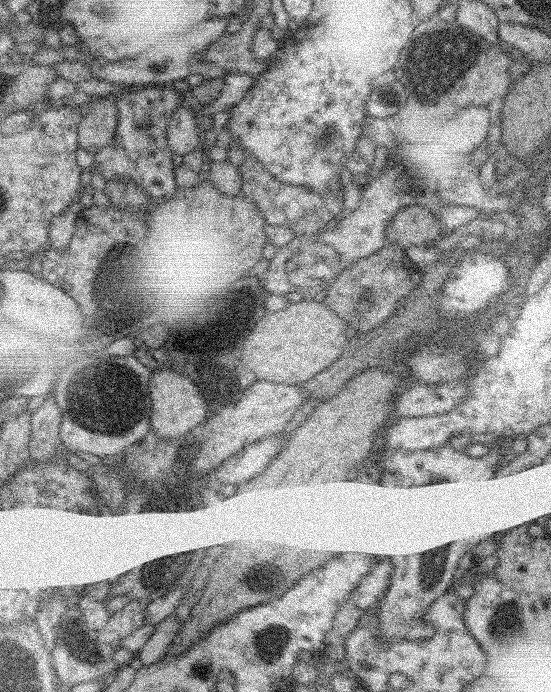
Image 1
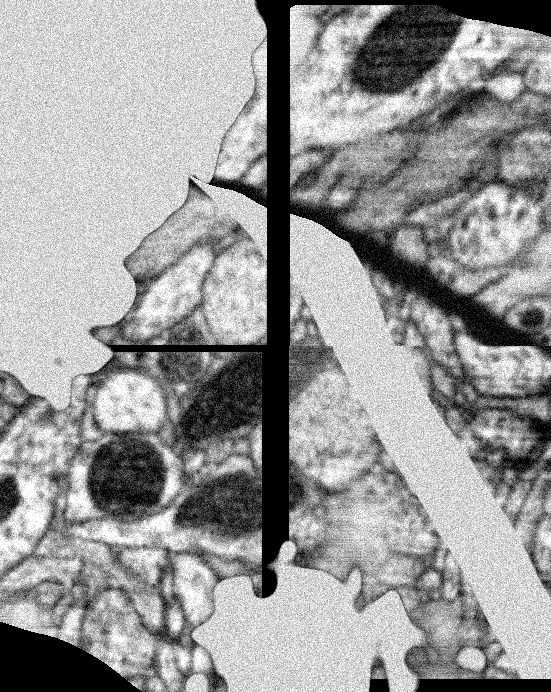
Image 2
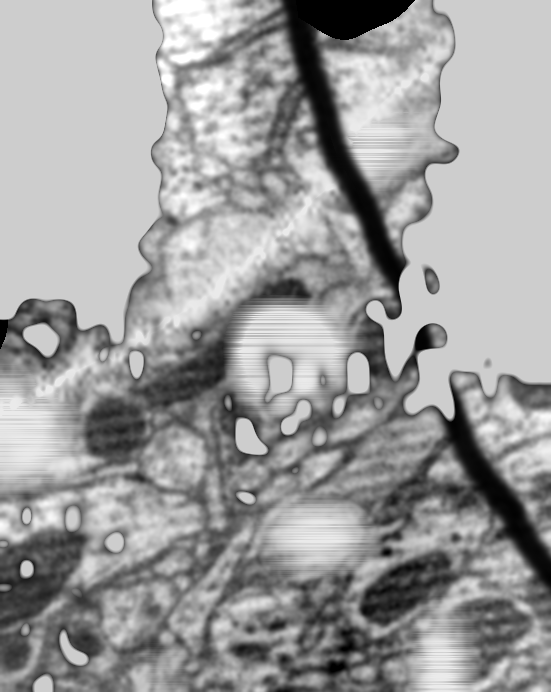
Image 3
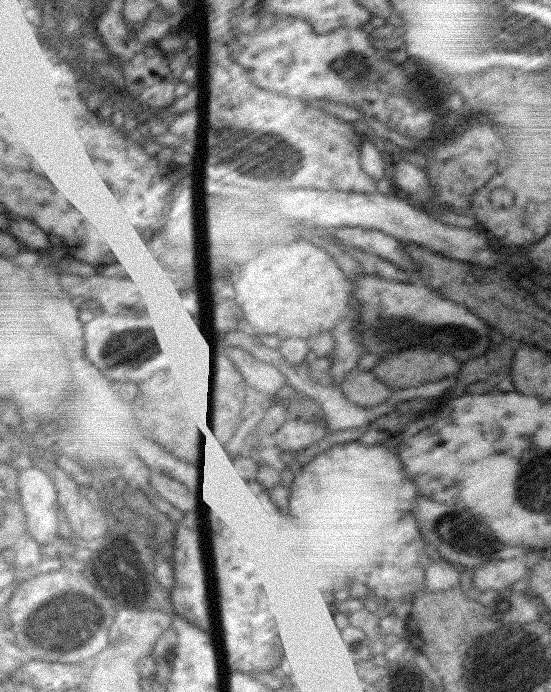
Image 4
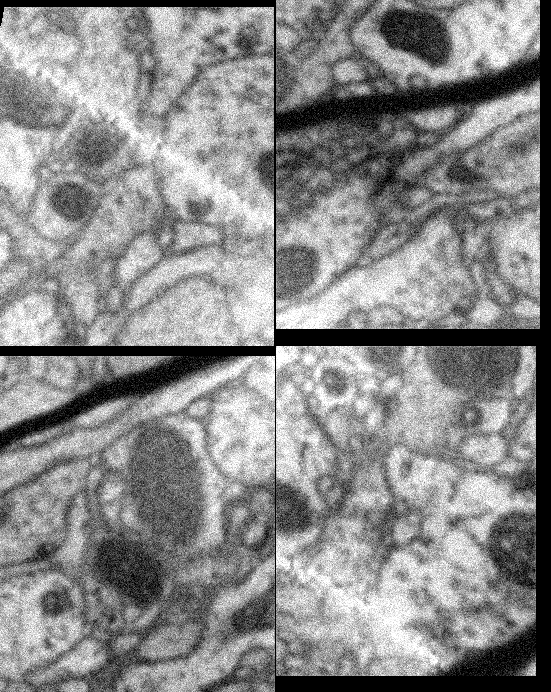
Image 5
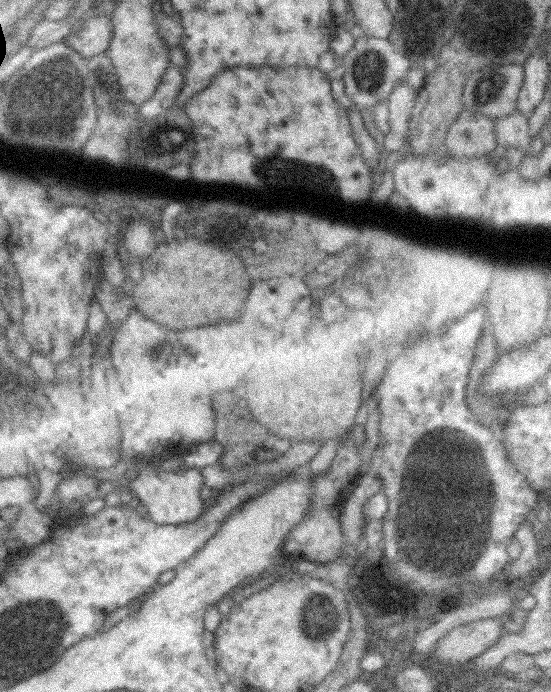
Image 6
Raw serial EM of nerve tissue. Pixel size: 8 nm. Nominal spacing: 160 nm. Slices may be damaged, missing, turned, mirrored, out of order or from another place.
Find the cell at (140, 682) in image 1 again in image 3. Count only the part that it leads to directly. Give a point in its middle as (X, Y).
(251, 645)

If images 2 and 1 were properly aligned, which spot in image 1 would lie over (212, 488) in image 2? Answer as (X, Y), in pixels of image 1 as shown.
(128, 323)

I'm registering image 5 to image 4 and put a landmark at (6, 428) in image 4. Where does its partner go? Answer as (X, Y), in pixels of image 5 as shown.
(0, 311)

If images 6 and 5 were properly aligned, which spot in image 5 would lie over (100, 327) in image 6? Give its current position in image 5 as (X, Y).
(349, 15)

